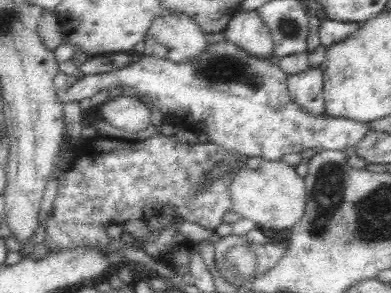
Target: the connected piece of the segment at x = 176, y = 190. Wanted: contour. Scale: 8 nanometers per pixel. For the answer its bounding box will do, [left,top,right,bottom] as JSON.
[44,134,242,253]

